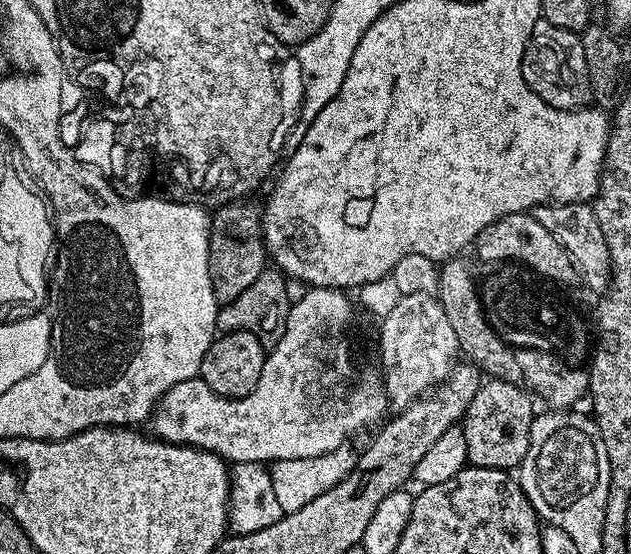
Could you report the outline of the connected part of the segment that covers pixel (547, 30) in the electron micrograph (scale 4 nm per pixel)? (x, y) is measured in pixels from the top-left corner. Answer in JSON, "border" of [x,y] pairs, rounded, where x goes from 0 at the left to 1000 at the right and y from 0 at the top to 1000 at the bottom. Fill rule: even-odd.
{"border":[[[854,38],[829,96],[829,135],[845,166],[884,199],[914,199],[938,182],[922,67],[913,56]],[[932,182],[932,184],[930,184]]]}

